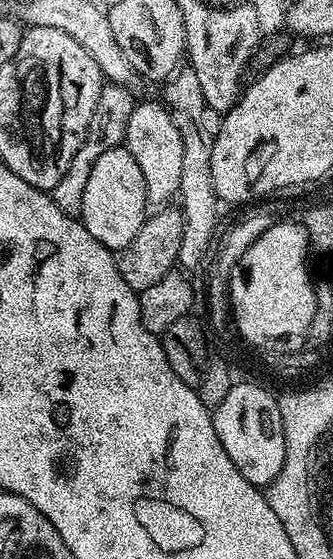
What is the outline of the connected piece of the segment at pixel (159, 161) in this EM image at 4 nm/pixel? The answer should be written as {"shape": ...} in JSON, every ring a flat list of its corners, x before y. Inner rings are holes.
{"shape":[[155,102,135,104,129,116,125,139,127,150,137,160,137,168,141,168,141,176,145,176,145,192,148,203,155,208,163,208,167,202,176,197,181,184,181,132,177,132,177,124,173,124,171,113,166,105]]}

